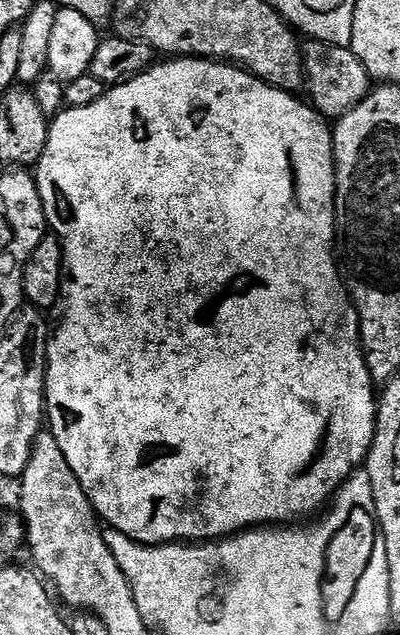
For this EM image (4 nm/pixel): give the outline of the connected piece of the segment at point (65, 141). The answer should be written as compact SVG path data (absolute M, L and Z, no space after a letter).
M173 56L168 60L158 61L148 70L126 82L120 82L118 86L108 87L105 95L95 100L95 104L87 104L87 108L65 108L50 121L47 144L43 156L36 164L35 177L48 229L61 241L65 272L61 283L61 300L55 307L57 323L52 323L49 342L45 345L47 426L55 440L59 440L59 449L63 451L63 456L67 456L67 464L71 464L71 472L75 472L79 484L83 484L83 492L87 492L87 500L91 500L98 519L108 529L123 532L131 536L131 540L142 542L144 546L189 544L194 540L228 538L242 530L265 528L270 524L293 524L301 520L296 518L301 518L304 514L316 515L337 493L337 489L353 475L353 471L366 465L369 449L373 446L379 398L375 390L373 394L375 383L369 375L365 352L361 348L361 321L357 319L357 310L349 299L349 291L345 289L339 262L335 257L337 165L333 163L333 131L330 123L308 101L300 102L297 97L296 93L269 86L248 70L224 60Z

